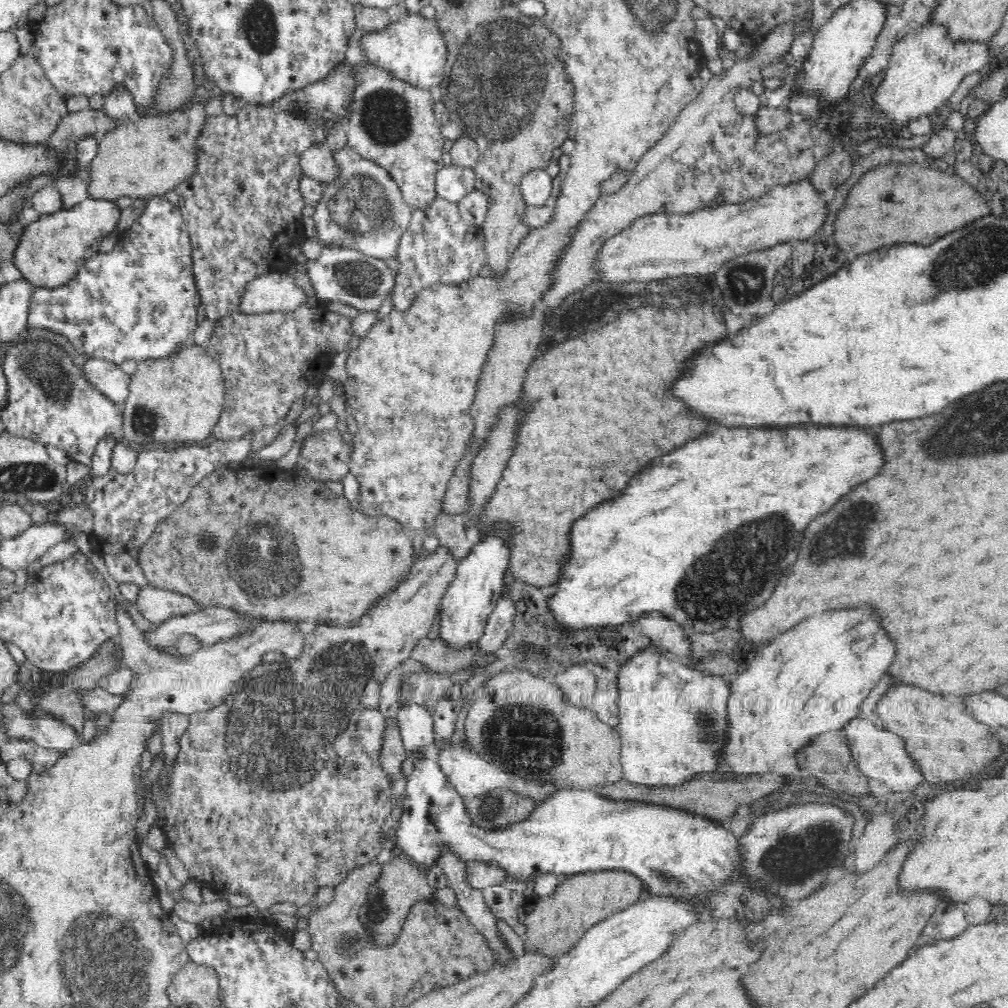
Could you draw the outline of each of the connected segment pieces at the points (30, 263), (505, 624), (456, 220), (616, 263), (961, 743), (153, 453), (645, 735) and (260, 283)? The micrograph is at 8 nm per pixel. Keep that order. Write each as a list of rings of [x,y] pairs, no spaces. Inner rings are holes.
[[[90,197],[71,209],[62,209],[44,215],[38,221],[27,224],[19,250],[14,254],[14,265],[22,273],[22,279],[38,287],[56,288],[75,278],[79,267],[98,253],[101,242],[117,232],[120,208],[110,200],[94,200]]]
[[[506,592],[502,600],[498,599],[494,610],[490,613],[483,636],[476,642],[478,648],[486,653],[496,652],[510,636],[514,616],[516,616],[516,603],[510,592]]]
[[[437,197],[430,205],[414,209],[409,228],[399,240],[398,257],[400,269],[392,295],[392,308],[396,312],[406,312],[412,301],[422,290],[437,285],[457,285],[479,275],[480,269],[487,264],[484,252],[484,236],[481,228],[468,225],[462,219],[455,202]]]
[[[808,176],[790,184],[772,186],[762,197],[740,205],[728,203],[684,215],[657,213],[635,218],[602,248],[598,256],[601,280],[646,282],[681,274],[712,275],[726,262],[768,245],[806,241],[818,234],[828,220],[830,206],[822,193]]]
[[[905,682],[891,685],[876,702],[876,716],[886,729],[904,741],[907,755],[927,783],[941,786],[944,782],[979,778],[980,772],[996,760],[994,756],[1002,752],[989,726],[970,718],[962,702],[956,702]]]
[[[246,431],[241,437],[215,439],[206,446],[198,442],[176,450],[170,450],[167,444],[160,448],[140,446],[137,461],[128,471],[118,471],[118,468],[111,466],[108,472],[100,476],[92,475],[90,482],[83,487],[85,502],[94,509],[94,528],[88,534],[92,537],[91,548],[103,554],[118,554],[148,545],[157,524],[184,504],[190,491],[206,475],[226,463],[240,463],[248,456],[252,438],[254,431]]]
[[[659,647],[644,648],[642,652],[622,662],[618,671],[620,722],[616,730],[620,733],[622,779],[645,787],[661,787],[664,790],[670,786],[686,784],[702,773],[724,769],[726,761],[722,759],[722,754],[729,744],[729,701],[733,694],[728,677],[704,676],[687,668],[680,660],[672,658]]]
[[[273,271],[270,274],[262,274],[249,282],[238,310],[244,313],[281,312],[288,314],[301,308],[302,304],[306,303],[306,298],[306,291],[296,284],[290,274],[286,271]]]

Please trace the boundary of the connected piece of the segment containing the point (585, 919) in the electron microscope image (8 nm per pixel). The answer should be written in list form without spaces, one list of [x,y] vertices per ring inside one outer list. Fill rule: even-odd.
[[[623,870],[594,871],[565,875],[551,893],[536,899],[534,910],[524,926],[524,948],[542,949],[547,956],[562,957],[568,953],[595,924],[640,900],[644,882],[640,877]]]

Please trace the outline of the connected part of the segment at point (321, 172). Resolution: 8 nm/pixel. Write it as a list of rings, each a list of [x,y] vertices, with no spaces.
[[[325,142],[305,148],[297,158],[304,175],[325,184],[334,181],[334,153]]]

